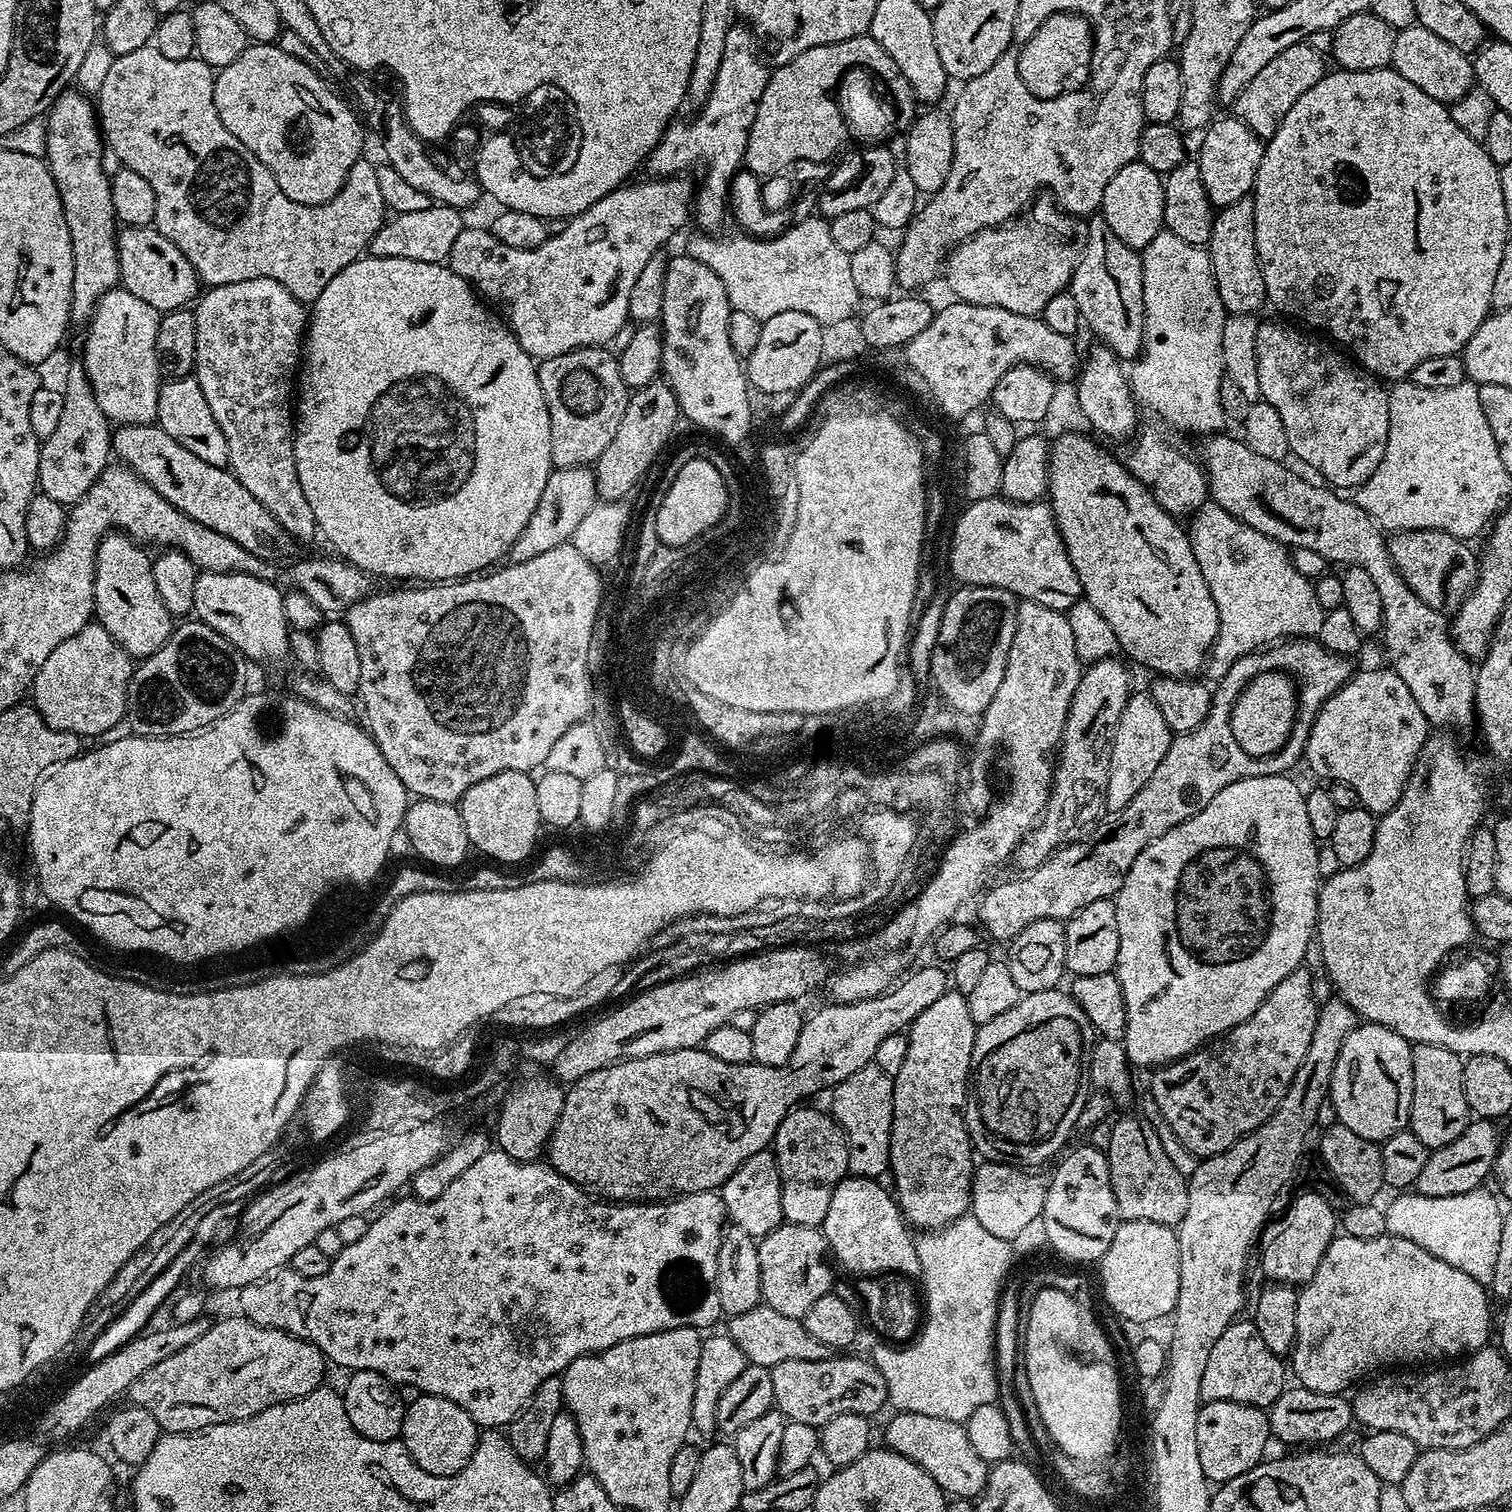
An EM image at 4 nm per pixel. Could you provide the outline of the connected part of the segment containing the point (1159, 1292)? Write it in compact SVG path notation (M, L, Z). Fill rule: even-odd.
M1126 1220L1120 1223L1110 1250L1098 1261L1104 1300L1120 1320L1133 1319L1145 1326L1151 1320L1171 1317L1178 1302L1180 1247L1175 1227L1158 1222Z

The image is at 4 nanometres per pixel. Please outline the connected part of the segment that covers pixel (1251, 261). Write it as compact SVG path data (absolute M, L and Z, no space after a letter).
M1251 195L1238 198L1238 202L1230 202L1230 206L1219 209L1213 215L1206 247L1214 270L1214 282L1218 286L1218 298L1222 298L1225 313L1233 316L1259 313L1259 308L1266 304L1266 286L1254 238L1254 202Z

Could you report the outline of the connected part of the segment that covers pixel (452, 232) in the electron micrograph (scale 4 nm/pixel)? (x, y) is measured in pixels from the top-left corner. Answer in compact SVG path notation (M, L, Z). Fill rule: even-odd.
M433 203L431 208L417 210L411 214L396 214L385 219L378 234L372 236L368 252L378 258L411 258L413 262L443 264L448 259L450 249L458 239L458 234L466 226L461 213L446 204Z

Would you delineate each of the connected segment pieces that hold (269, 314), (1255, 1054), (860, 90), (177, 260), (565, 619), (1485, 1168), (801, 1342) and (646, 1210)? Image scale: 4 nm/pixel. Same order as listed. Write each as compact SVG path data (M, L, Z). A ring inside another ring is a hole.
M250 278L246 282L230 282L226 286L217 288L208 288L195 301L194 311L194 339L198 345L196 351L196 366L194 375L198 386L202 386L202 394L206 398L206 403L210 406L210 414L214 414L218 426L222 426L222 434L226 434L226 446L230 446L230 458L228 459L228 468L236 475L238 482L266 506L278 518L278 522L285 528L293 541L317 539L318 529L314 510L310 510L310 502L306 502L306 494L302 494L302 482L298 482L298 466L296 465L296 438L294 435L294 381L298 376L298 369L302 364L302 345L306 339L306 325L310 319L305 305L282 282L274 282L274 278Z
M1301 966L1286 974L1286 978L1270 990L1262 1006L1246 1018L1246 1022L1234 1026L1223 1036L1217 1036L1207 1046L1197 1048L1181 1060L1174 1060L1151 1073L1150 1099L1158 1102L1158 1110L1162 1110L1162 1118L1170 1122L1170 1130L1178 1134L1178 1142L1182 1142L1182 1146L1198 1158L1224 1152L1265 1124L1282 1102L1286 1090L1290 1090L1290 1082L1294 1082L1294 1074L1298 1074L1298 1066L1302 1066L1302 1058L1306 1058L1306 1050L1310 1050L1318 1011L1318 999L1312 993L1312 976L1306 969Z
M848 64L848 84L840 84L840 98L836 104L844 119L847 135L851 139L853 136L860 146L884 146L893 136L901 135L905 125L900 112L900 94L887 82L887 76L876 72L871 65Z
M154 226L146 228L119 229L116 245L118 246L118 266L120 267L119 287L125 288L134 298L142 298L146 306L154 306L158 313L173 312L179 308L188 308L201 295L202 285L194 266Z
M571 542L554 546L554 550L538 554L538 558L530 558L521 564L510 562L505 566L498 572L492 570L487 574L477 574L455 582L396 586L393 592L376 590L346 613L346 623L350 634L354 634L358 659L362 661L358 700L360 704L364 703L364 716L368 719L367 731L375 740L378 750L382 750L382 758L390 762L390 770L398 774L402 786L413 797L456 804L466 794L466 790L474 786L474 782L482 782L482 778L490 778L490 774L502 774L506 770L535 773L546 762L546 754L550 754L554 742L558 742L558 738L562 738L570 726L581 723L587 717L584 715L593 707L594 702L588 698L588 687L591 684L583 673L583 655L587 653L588 636L595 629L591 618L600 616L602 612L600 595L604 592L604 584L600 581L601 569L585 558Z
M1476 1118L1468 1123L1466 1130L1462 1130L1462 1134L1458 1134L1458 1138L1454 1142L1450 1142L1446 1146L1441 1148L1433 1148L1429 1151L1428 1157L1426 1158L1426 1166L1418 1174L1416 1183L1414 1185L1414 1191L1420 1196L1425 1196L1426 1198L1450 1198L1454 1194L1466 1194L1467 1192L1473 1192L1475 1188L1481 1187L1485 1182L1484 1179L1489 1179L1492 1176L1492 1161L1496 1158L1496 1150L1502 1139L1502 1128L1499 1128L1497 1121L1492 1118Z
M763 1302L754 1310L746 1310L746 1314L731 1317L727 1323L726 1335L738 1342L738 1350L742 1350L750 1364L772 1369L778 1362L818 1362L834 1352L826 1342L818 1342L818 1338L806 1330L803 1319L786 1318L786 1314L778 1314L778 1310Z
M489 1150L486 1154L482 1154L482 1158L478 1158L478 1162L474 1162L474 1166L469 1166L463 1174L458 1174L458 1178L454 1178L454 1182L450 1182L450 1186L446 1186L446 1190L442 1190L442 1194L438 1198L434 1198L433 1200L418 1200L415 1198L407 1198L408 1200L400 1199L393 1199L383 1209L385 1212L357 1240L349 1239L345 1243L341 1252L337 1256L332 1257L332 1264L326 1270L326 1274L318 1274L318 1278L302 1278L302 1274L295 1272L291 1266L279 1268L276 1272L270 1273L266 1278L258 1278L258 1282L250 1282L245 1288L239 1289L239 1311L256 1324L261 1324L267 1328L277 1328L283 1332L288 1332L292 1336L302 1338L314 1346L318 1346L318 1350L322 1350L325 1358L331 1361L331 1363L333 1360L340 1368L348 1368L347 1370L355 1370L357 1372L370 1370L371 1372L382 1374L387 1380L392 1381L397 1386L409 1384L410 1387L417 1388L415 1390L417 1393L425 1396L441 1396L442 1398L446 1398L458 1406L462 1406L462 1410L466 1410L466 1414L470 1414L470 1418L474 1418L476 1425L484 1430L503 1429L519 1414L522 1406L526 1406L526 1402L534 1394L534 1390L538 1390L538 1386L542 1386L542 1382L546 1382L546 1378L563 1374L574 1358L590 1356L593 1352L601 1352L618 1342L629 1340L635 1336L649 1336L655 1332L665 1332L671 1328L708 1330L704 1328L710 1327L716 1319L721 1319L722 1313L720 1303L718 1302L716 1279L718 1278L718 1250L722 1246L722 1238L724 1237L726 1213L724 1210L724 1200L720 1197L719 1191L688 1192L684 1196L673 1196L659 1202L609 1202L603 1198L597 1198L595 1195L589 1194L581 1185L575 1184L572 1180L567 1180L565 1176L558 1174L555 1168L547 1162L515 1160L514 1158L510 1158L510 1154L506 1154L505 1152Z

